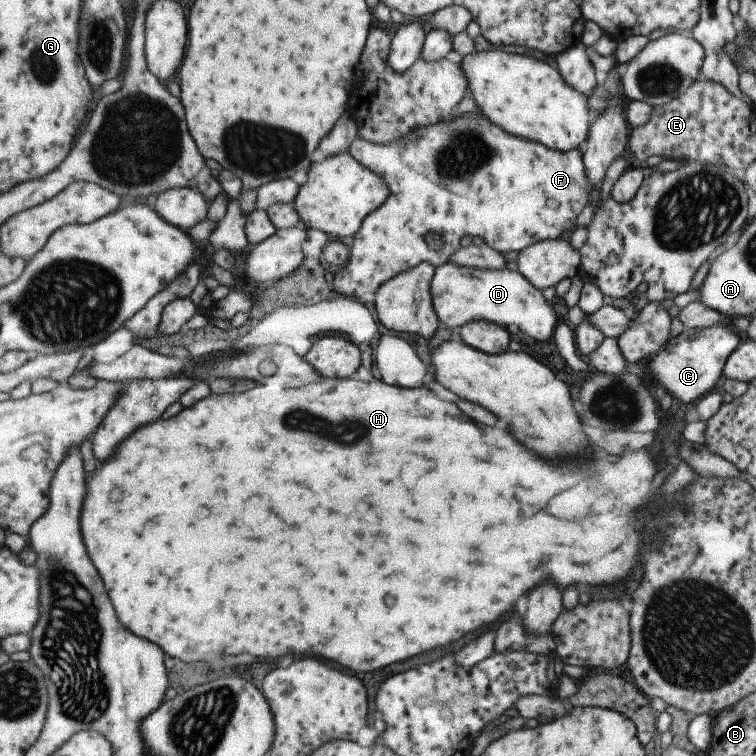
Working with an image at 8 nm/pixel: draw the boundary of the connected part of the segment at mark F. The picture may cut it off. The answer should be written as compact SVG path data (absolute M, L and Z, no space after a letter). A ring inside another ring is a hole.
M478 110L464 113L452 122L445 120L426 127L413 129L402 139L397 139L396 141L391 141L384 145L376 145L355 137L348 144L347 151L353 157L353 160L364 165L366 169L369 169L369 172L380 176L389 189L388 198L385 199L379 207L373 209L365 216L357 232L353 234L353 236L350 236L347 241L347 249L349 251L347 261L342 265L340 270L337 270L337 272L333 274L332 290L339 295L351 296L351 298L366 299L372 297L380 284L401 274L403 271L413 268L420 262L425 261L434 267L444 263L454 253L454 250L458 248L458 242L463 236L470 236L471 238L477 236L477 238L481 238L481 240L485 242L485 245L490 246L493 250L502 254L505 254L505 252L513 252L513 250L515 250L515 252L521 251L526 246L545 239L563 238L564 235L570 234L575 228L575 220L587 201L590 202L594 198L594 193L591 192L593 189L590 188L588 181L584 177L582 152L580 152L579 149L558 151L533 141L526 141L521 137L515 138L515 136L509 136L503 129L489 124L489 122L483 118L483 114ZM427 232L435 232L435 234L439 234L441 238L443 238L444 242L439 251L435 252L427 247L425 243L425 234L427 234Z

